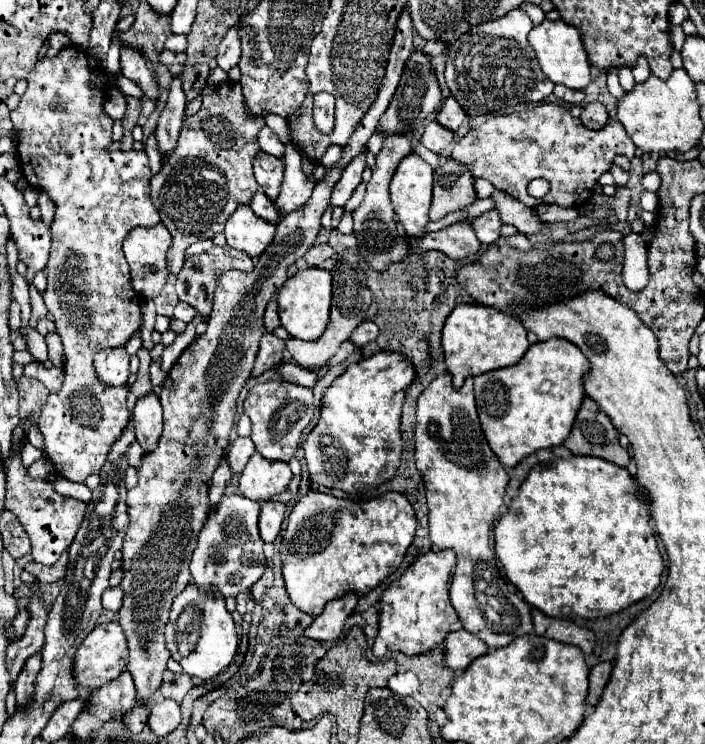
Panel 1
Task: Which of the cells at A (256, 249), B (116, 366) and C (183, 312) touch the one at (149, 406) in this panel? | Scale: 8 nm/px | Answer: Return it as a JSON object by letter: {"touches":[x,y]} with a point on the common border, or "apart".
{"A":"apart","B":"apart","C":"apart"}

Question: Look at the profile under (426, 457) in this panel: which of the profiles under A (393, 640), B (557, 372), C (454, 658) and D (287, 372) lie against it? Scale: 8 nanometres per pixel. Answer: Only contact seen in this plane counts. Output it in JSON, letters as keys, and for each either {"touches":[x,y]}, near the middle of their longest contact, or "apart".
{"A":{"touches":[451,580]},"B":{"touches":[484,435]},"C":{"touches":[475,635]},"D":"apart"}

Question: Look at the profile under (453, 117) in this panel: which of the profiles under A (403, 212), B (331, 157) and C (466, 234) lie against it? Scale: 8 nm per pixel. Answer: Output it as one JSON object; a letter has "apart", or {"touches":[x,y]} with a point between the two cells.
{"A":"apart","B":"apart","C":"apart"}

